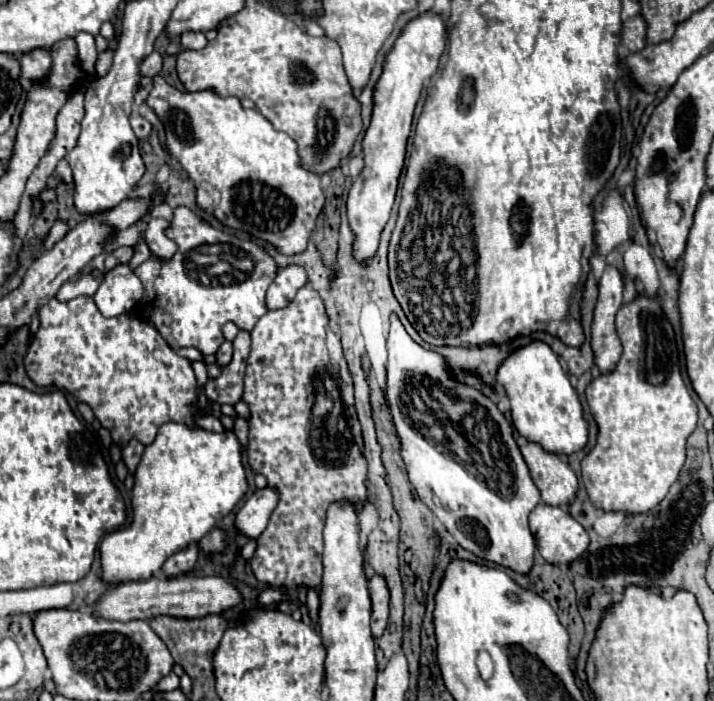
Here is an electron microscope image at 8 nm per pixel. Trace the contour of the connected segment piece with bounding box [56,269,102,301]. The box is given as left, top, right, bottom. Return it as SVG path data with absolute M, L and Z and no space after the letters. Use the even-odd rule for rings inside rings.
M88 269L78 279L70 281L70 283L64 283L60 287L60 291L56 293L56 299L68 301L70 297L74 299L74 297L80 297L80 295L92 295L98 289L100 279L102 279L102 273L98 269Z

